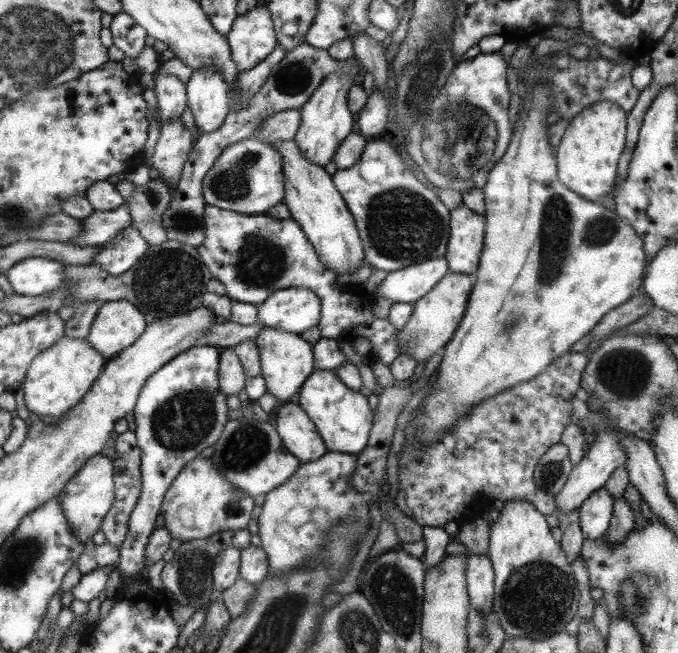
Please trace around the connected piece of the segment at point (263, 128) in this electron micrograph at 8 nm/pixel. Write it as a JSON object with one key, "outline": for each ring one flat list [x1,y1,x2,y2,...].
{"outline":[[300,109,282,111,269,116,250,136,262,140,292,140,301,123]]}

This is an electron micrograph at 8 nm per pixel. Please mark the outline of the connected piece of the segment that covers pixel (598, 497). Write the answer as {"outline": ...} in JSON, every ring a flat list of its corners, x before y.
{"outline":[[603,487,582,503,579,518,585,540,596,540,608,534,614,502,613,495]]}

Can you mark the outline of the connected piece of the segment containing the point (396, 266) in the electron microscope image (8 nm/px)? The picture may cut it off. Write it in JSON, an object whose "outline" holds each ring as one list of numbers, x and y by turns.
{"outline":[[371,139,360,160,346,170,337,170,333,174,333,182,356,218,367,261,374,270,389,273,445,256,446,244,451,238,450,210,442,204,439,194,426,188,412,172,408,172,402,158,386,140]]}

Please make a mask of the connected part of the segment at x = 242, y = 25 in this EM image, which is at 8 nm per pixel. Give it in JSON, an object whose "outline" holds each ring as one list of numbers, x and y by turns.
{"outline":[[266,3,254,6,248,14,238,14,228,35,228,44,240,73,261,64,273,54,279,43]]}

